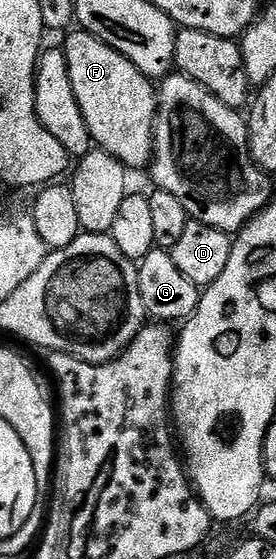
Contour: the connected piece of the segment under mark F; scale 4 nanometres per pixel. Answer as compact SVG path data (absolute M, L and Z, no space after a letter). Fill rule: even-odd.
M77 28L64 35L65 59L67 72L71 76L71 88L75 88L75 100L79 100L79 108L83 112L83 120L87 120L87 128L93 137L94 147L105 150L115 160L119 160L130 171L141 170L153 160L153 125L157 119L157 90L154 83L127 56L123 56L115 48L111 48L103 40L99 40L91 32Z

